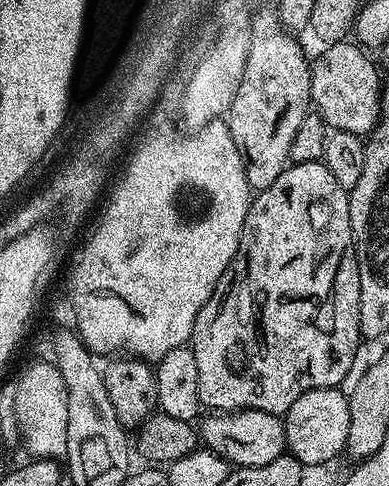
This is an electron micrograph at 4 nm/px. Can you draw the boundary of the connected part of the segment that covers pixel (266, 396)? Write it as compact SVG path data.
M317 160L289 165L278 176L278 180L274 180L274 184L270 184L270 188L259 191L251 199L248 215L244 221L244 230L240 234L240 246L236 249L236 257L232 259L230 277L227 279L227 282L229 281L228 295L221 302L218 300L219 297L216 296L208 298L194 320L190 345L194 352L194 360L198 364L198 396L200 397L201 407L208 409L209 406L209 411L212 412L261 410L267 414L283 416L288 413L290 404L294 404L294 400L298 400L298 396L302 396L311 390L326 390L339 387L341 385L340 381L351 372L358 356L334 354L332 350L340 348L342 342L320 340L320 334L316 332L316 328L314 328L314 324L310 320L310 316L314 312L314 306L318 306L318 302L324 298L324 294L328 290L328 284L332 280L338 256L342 252L342 242L346 240L346 232L354 232L352 214L348 211L348 194L349 191L345 187L340 186L338 180L334 180L334 176L325 168L323 161Z

